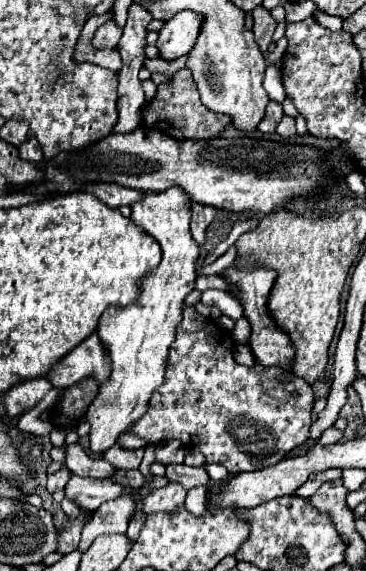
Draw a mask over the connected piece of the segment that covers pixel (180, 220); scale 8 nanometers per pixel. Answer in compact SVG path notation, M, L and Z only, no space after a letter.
M173 187L161 193L143 191L143 199L131 205L131 221L153 235L163 249L163 259L159 267L143 279L143 293L137 307L111 307L99 321L97 335L111 357L113 371L109 381L101 383L99 395L85 413L85 421L91 425L91 451L103 453L113 447L117 435L127 431L129 425L147 411L153 391L163 383L167 351L175 341L175 329L183 313L185 297L193 291L197 279L199 247L189 233L191 203L193 201L183 189Z

